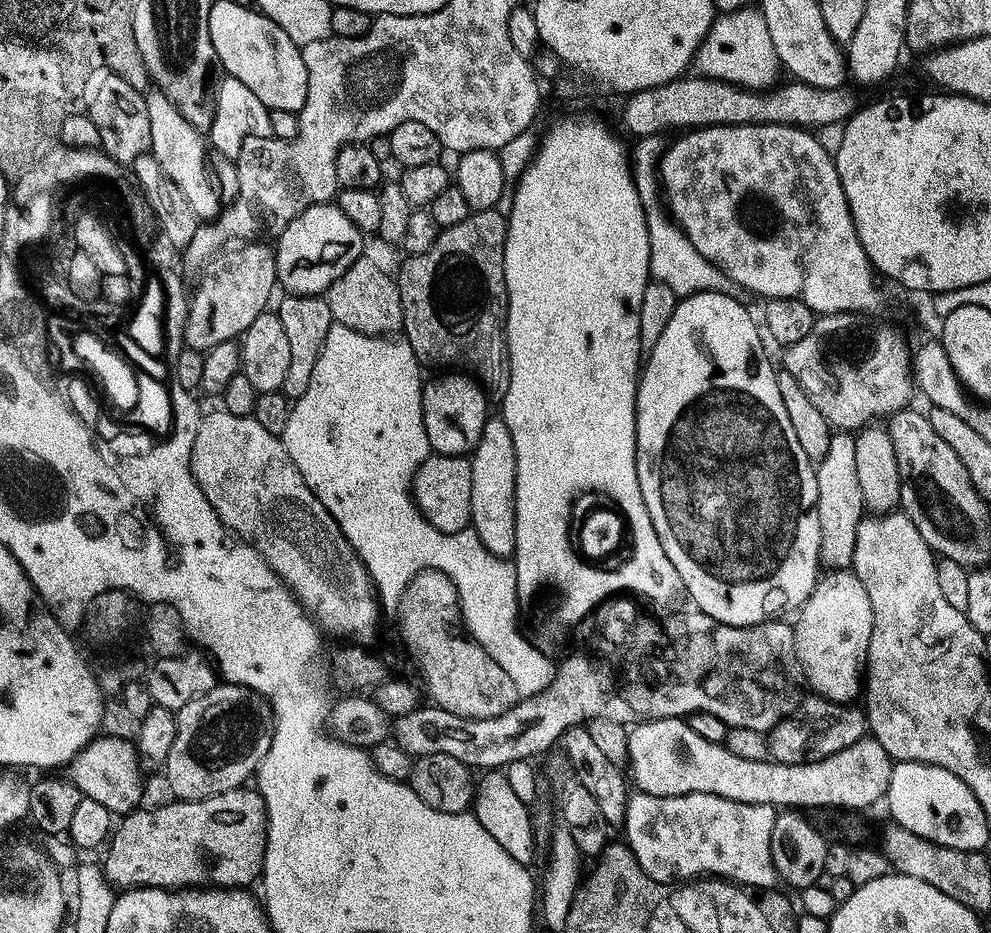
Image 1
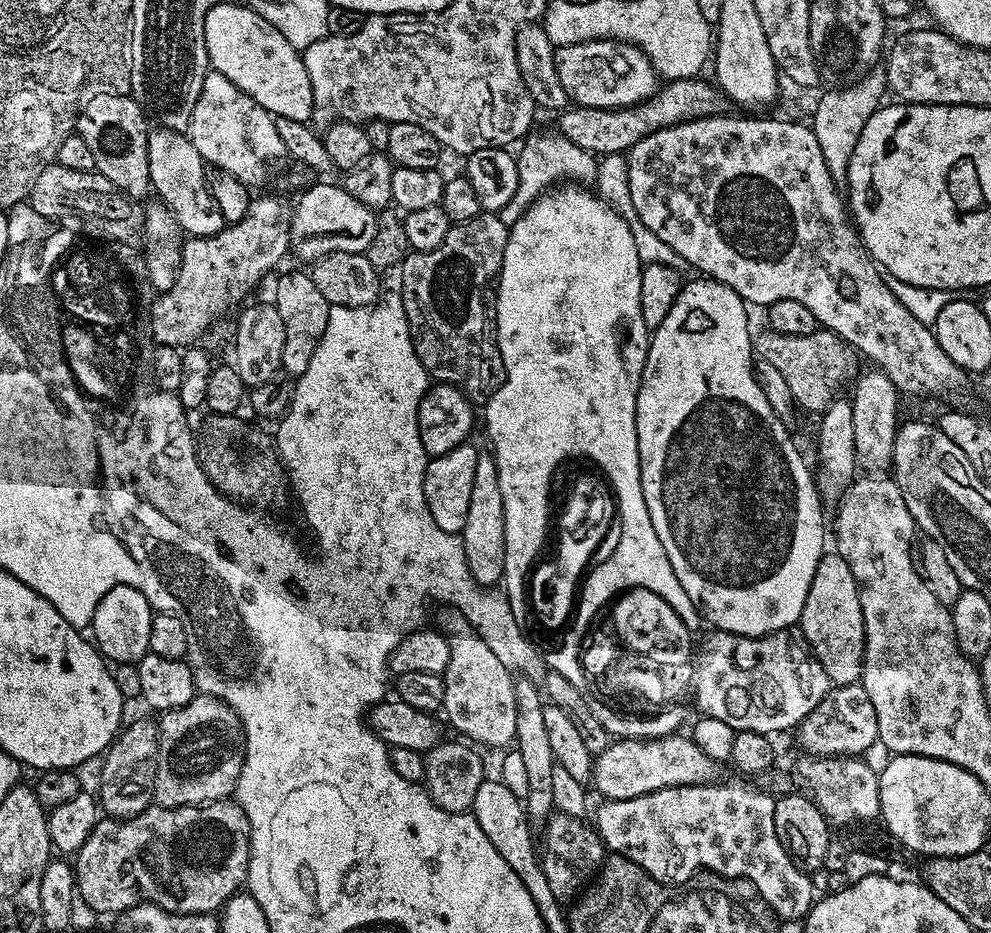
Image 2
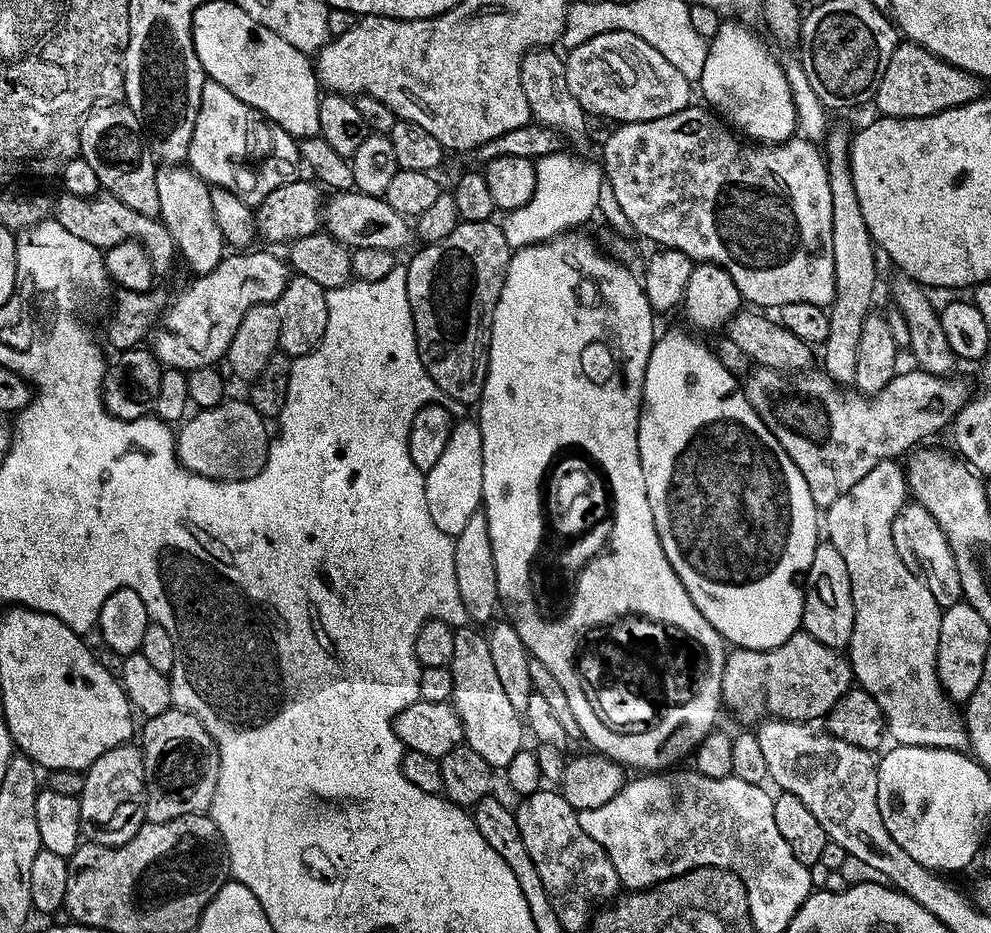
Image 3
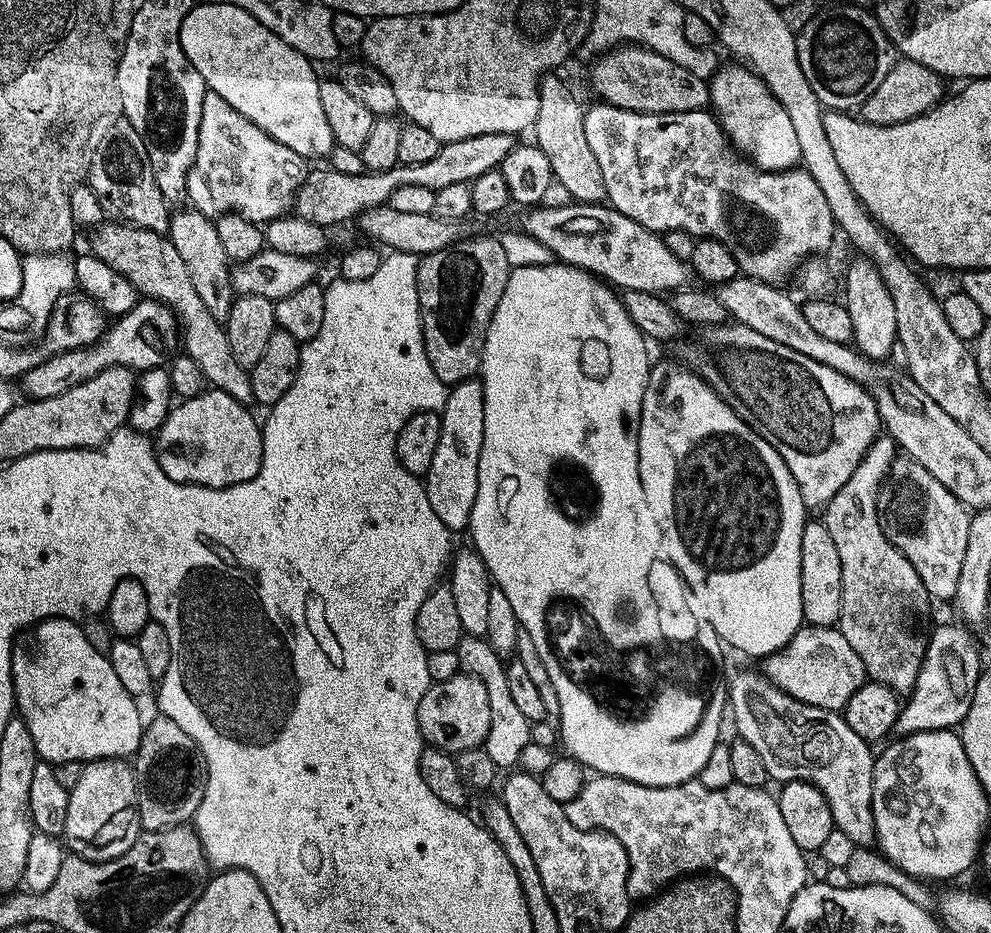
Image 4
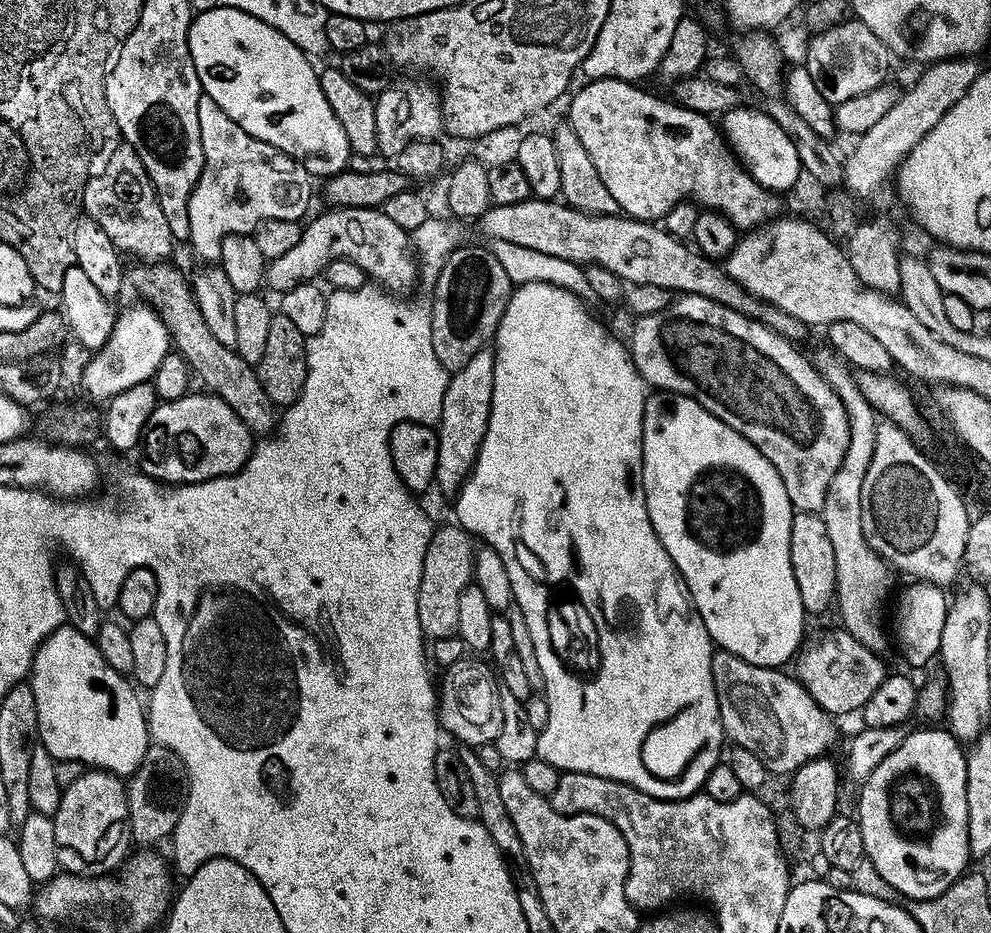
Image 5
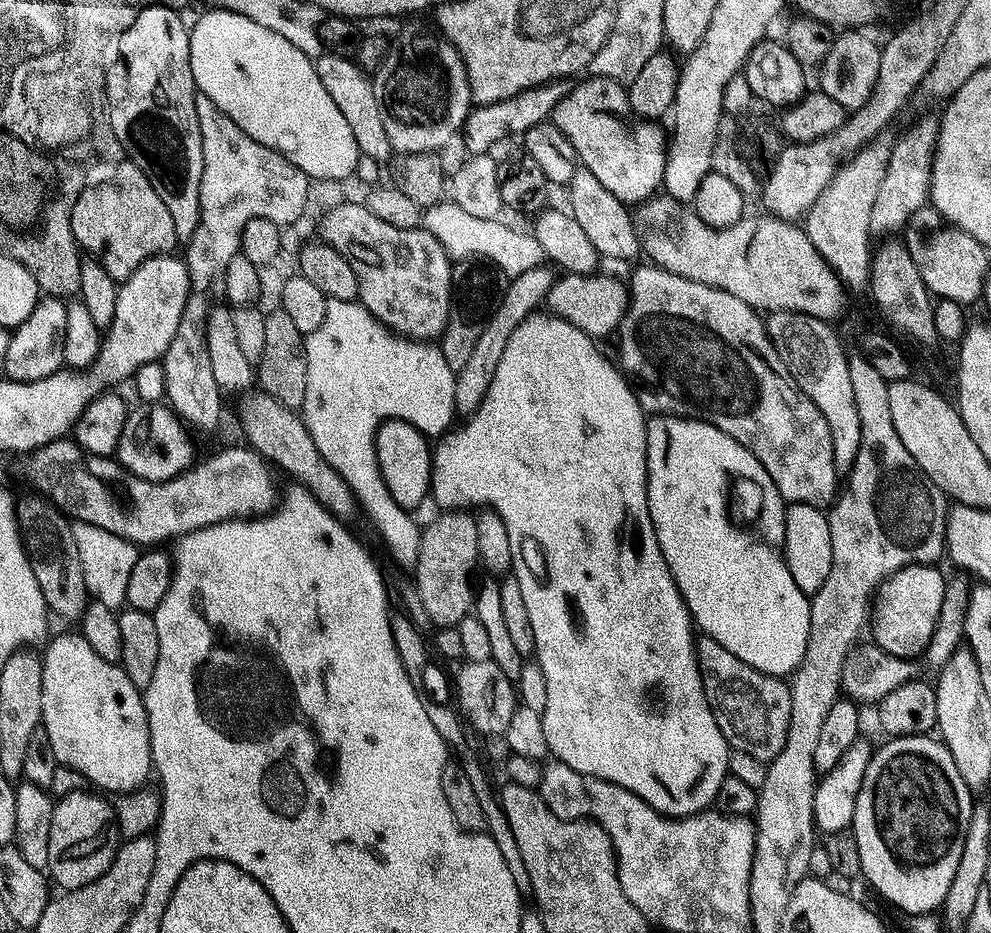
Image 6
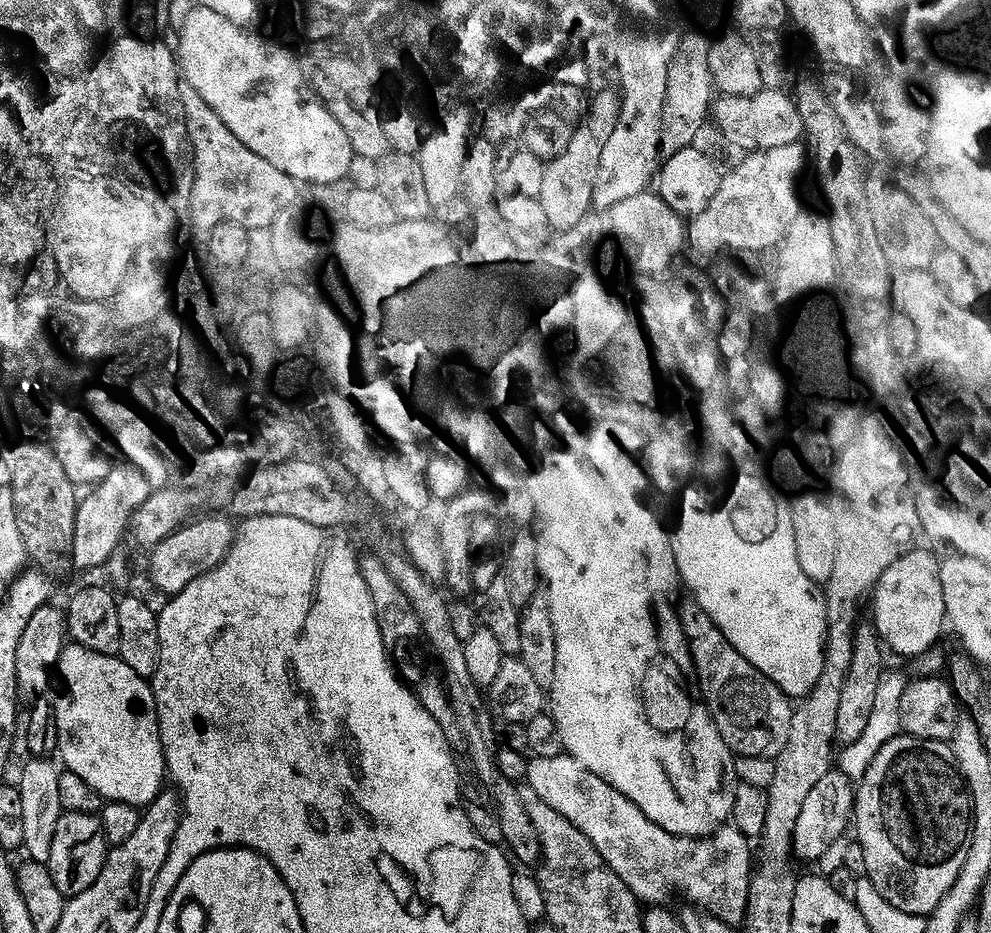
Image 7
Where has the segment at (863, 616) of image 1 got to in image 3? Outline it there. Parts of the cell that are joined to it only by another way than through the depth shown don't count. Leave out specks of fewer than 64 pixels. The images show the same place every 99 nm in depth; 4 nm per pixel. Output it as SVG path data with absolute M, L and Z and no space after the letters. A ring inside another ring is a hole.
M831 542L817 543L814 562L810 562L802 580L802 591L804 594L803 631L809 632L814 638L818 638L818 642L826 646L837 650L847 649L850 634L854 630L854 602L850 590L850 574L846 574L846 562L842 562L842 554L834 550Z

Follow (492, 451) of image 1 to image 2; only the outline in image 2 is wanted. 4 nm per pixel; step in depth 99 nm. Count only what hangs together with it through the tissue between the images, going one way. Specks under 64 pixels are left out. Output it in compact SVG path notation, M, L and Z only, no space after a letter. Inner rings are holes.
M481 454L474 470L474 486L470 490L470 510L466 510L466 526L459 533L464 543L466 566L481 588L488 590L504 579L504 507L502 490L498 490L496 459L490 454Z

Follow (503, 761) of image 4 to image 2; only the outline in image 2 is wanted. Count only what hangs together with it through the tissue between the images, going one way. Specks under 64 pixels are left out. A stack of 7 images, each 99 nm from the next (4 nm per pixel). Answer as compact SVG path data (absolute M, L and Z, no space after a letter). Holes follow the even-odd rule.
M444 606L436 616L435 627L445 636L450 646L449 665L446 666L443 677L446 686L446 698L442 709L443 715L448 715L448 720L461 732L461 737L467 738L473 745L485 744L488 748L500 748L504 750L515 741L515 684L513 673L486 646L486 642L478 634L475 623L466 614L462 614L457 608Z

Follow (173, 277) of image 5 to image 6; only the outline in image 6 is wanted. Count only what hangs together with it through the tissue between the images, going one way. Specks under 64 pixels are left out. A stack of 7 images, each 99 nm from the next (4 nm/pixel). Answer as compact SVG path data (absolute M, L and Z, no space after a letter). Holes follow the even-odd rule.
M257 394L243 397L244 407L240 410L240 420L244 423L244 436L250 447L259 456L274 465L279 471L290 474L301 487L312 492L317 501L335 518L342 522L352 522L360 514L359 501L331 465L329 465L310 438L310 430L304 425L299 411L282 406L282 402L274 402L274 398Z

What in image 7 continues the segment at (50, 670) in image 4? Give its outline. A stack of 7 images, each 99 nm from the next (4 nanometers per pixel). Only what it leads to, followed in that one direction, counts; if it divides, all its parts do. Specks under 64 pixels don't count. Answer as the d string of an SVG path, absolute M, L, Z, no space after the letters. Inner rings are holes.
M75 642L65 643L64 649L60 651L60 656L56 659L54 672L55 675L60 675L60 693L57 694L56 700L51 701L54 722L56 723L56 752L61 760L59 763L67 771L78 774L78 778L82 778L82 782L86 782L86 786L94 789L105 801L117 800L123 804L146 806L161 792L160 779L163 781L166 776L164 753L160 747L160 718L156 715L156 699L152 693L151 683L145 677L139 676L134 670L130 670L130 666L126 666L126 662L122 662L119 655L98 654L94 650Z

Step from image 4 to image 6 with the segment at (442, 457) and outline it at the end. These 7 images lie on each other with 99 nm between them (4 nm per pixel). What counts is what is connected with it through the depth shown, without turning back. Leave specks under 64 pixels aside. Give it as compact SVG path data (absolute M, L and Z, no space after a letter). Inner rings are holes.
M539 266L520 277L514 277L508 284L509 288L505 292L503 289L494 311L487 317L482 334L478 334L478 343L470 354L470 362L466 362L466 366L456 373L454 402L457 413L471 414L480 409L482 398L486 398L490 390L490 382L494 382L494 374L498 370L498 362L502 362L502 353L506 351L506 342L510 342L510 334L514 334L522 321L539 309L536 308L539 304L541 307L545 303L554 279L553 273L548 273L545 268Z

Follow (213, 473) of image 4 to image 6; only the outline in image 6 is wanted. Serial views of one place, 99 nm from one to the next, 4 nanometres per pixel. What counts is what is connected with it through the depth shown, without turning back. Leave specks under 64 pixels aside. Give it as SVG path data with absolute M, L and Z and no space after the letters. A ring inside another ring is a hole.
M156 404L144 411L148 412L135 413L129 417L124 433L120 436L118 460L136 476L170 480L174 474L189 467L188 456L194 452L189 431L182 420L165 405Z

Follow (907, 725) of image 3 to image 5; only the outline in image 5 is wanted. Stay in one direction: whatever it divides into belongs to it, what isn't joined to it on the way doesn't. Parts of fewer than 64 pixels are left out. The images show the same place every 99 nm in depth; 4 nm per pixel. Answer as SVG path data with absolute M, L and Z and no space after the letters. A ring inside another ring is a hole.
M822 348L822 351L816 353L815 355L813 354L812 361L817 372L820 373L825 381L827 381L829 388L831 388L835 395L843 402L844 409L847 412L848 425L850 426L850 442L847 444L846 458L842 458L842 466L838 466L838 474L834 474L834 478L830 478L830 486L826 490L826 502L822 506L822 510L819 513L819 516L822 518L822 522L826 522L826 534L830 537L832 545L834 545L834 566L836 567L836 598L834 602L838 608L840 606L840 618L844 622L844 624L842 624L843 631L849 632L849 634L854 638L858 638L858 642L862 642L862 646L866 646L871 652L884 654L884 651L888 648L888 644L890 648L890 632L889 629L888 632L884 629L884 603L887 602L888 591L892 588L892 576L894 577L894 572L890 565L887 564L887 562L885 562L871 546L868 545L866 538L862 534L862 482L866 479L866 470L870 470L870 460L874 458L874 446L877 444L878 416L875 409L871 406L871 404L869 404L869 402L867 402L866 398L864 398L855 380L855 375L851 372L849 365L841 360L837 354L832 352L831 349Z

